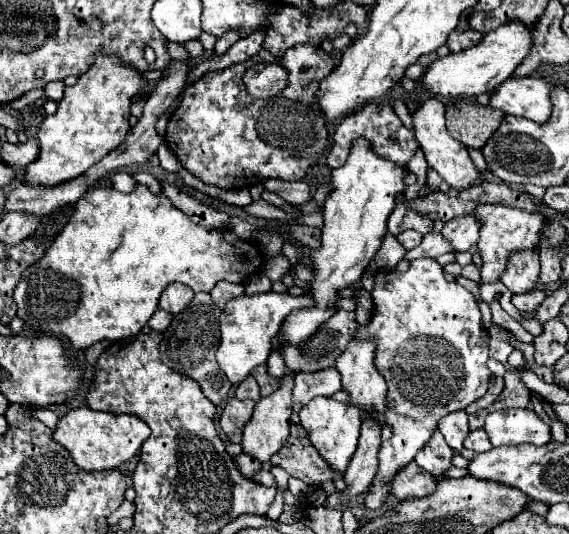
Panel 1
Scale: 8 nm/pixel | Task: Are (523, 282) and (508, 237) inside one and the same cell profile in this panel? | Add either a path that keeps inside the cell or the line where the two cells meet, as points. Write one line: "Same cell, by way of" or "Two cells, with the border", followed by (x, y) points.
Two cells, with the border (500, 281), (501, 277), (504, 275), (505, 269), (507, 268), (509, 257), (512, 256), (514, 252), (521, 252), (522, 250), (528, 251), (539, 249)

